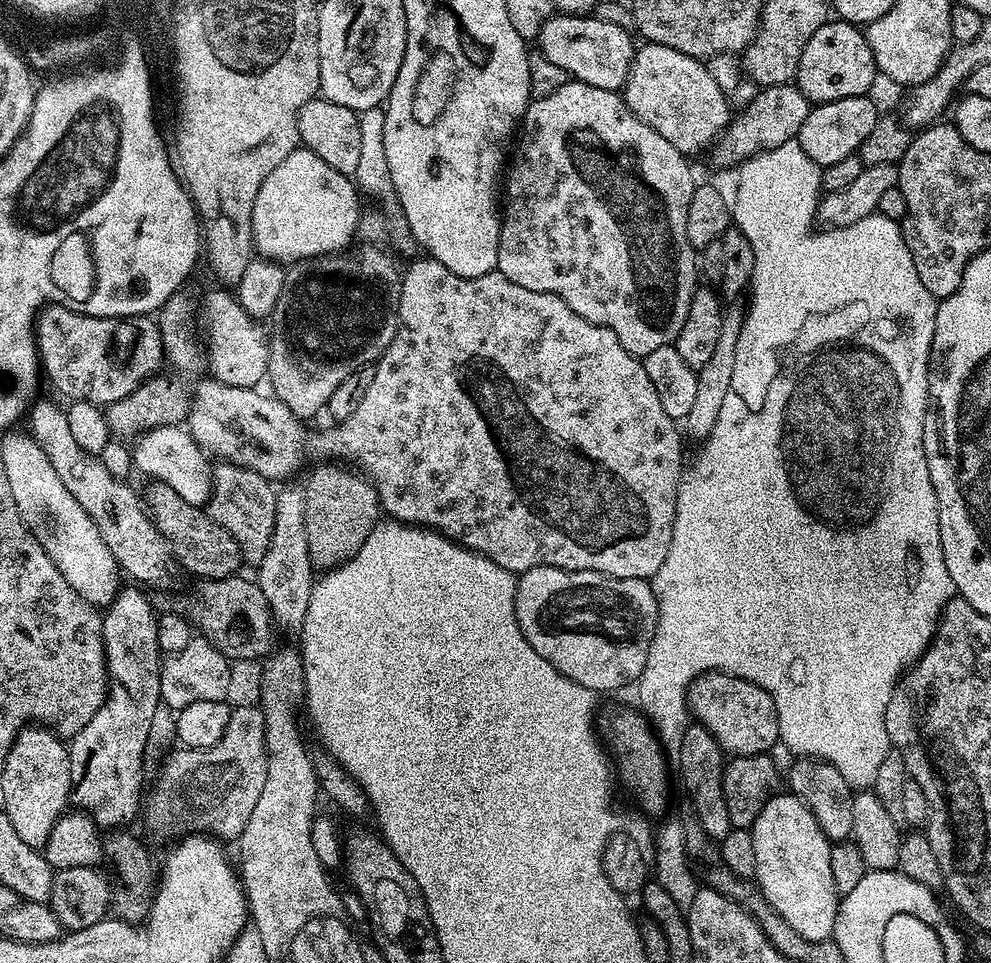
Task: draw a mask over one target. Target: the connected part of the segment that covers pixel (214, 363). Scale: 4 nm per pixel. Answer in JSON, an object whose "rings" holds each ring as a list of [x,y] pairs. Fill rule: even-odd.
{"rings":[[[228,290],[212,292],[202,300],[202,328],[208,331],[206,340],[206,364],[211,375],[226,386],[256,388],[259,380],[268,374],[269,337],[261,325],[240,305],[240,301]]]}

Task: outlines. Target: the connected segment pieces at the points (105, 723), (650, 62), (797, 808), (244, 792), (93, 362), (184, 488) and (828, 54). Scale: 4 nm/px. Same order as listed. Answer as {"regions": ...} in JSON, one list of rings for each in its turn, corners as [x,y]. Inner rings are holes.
{"regions":[[[[121,587],[103,613],[108,698],[98,714],[94,714],[94,718],[90,718],[68,744],[71,803],[79,811],[87,812],[101,830],[116,830],[131,825],[128,823],[135,816],[137,819],[146,792],[144,751],[148,748],[156,715],[162,712],[158,612],[152,609],[143,587],[132,587],[136,588]]],[[[641,43],[632,59],[628,80],[622,95],[628,109],[646,126],[658,130],[666,142],[682,153],[693,154],[711,145],[728,127],[728,100],[712,77],[709,65],[690,54],[682,54],[670,46]]],[[[777,794],[762,806],[762,814],[751,826],[754,838],[757,886],[766,894],[766,902],[807,940],[827,940],[836,925],[842,897],[836,892],[830,852],[833,841],[818,826],[818,818],[797,796]]],[[[237,705],[226,733],[208,748],[178,748],[160,768],[156,785],[146,796],[142,820],[156,836],[207,834],[221,841],[239,841],[266,782],[265,718],[257,705]]],[[[61,304],[45,307],[36,317],[36,351],[40,354],[43,375],[69,401],[85,400],[91,404],[107,406],[126,398],[137,386],[136,364],[148,368],[151,364],[164,364],[164,343],[160,337],[160,326],[148,316],[84,316],[81,312],[71,312]]],[[[162,426],[144,432],[135,437],[130,449],[132,467],[137,473],[140,471],[144,476],[152,476],[148,478],[153,481],[170,486],[170,490],[174,490],[174,494],[179,494],[184,501],[190,502],[190,506],[204,508],[207,505],[212,496],[213,465],[208,464],[209,457],[187,427]]],[[[832,18],[814,30],[810,42],[806,42],[806,50],[802,50],[802,58],[798,58],[794,83],[809,102],[817,105],[834,102],[838,98],[867,96],[873,91],[875,80],[878,80],[878,73],[867,35],[855,24]]]]}

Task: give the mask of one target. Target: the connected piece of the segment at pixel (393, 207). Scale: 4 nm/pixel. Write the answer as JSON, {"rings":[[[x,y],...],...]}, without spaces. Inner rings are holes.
{"rings":[[[371,108],[359,113],[360,129],[362,130],[362,159],[358,161],[358,170],[354,177],[354,183],[365,197],[373,196],[376,200],[384,203],[384,212],[389,216],[388,224],[384,221],[384,216],[380,212],[365,211],[360,218],[358,236],[364,242],[380,242],[380,239],[389,232],[392,235],[392,244],[398,253],[413,257],[418,250],[416,239],[412,236],[410,226],[404,217],[404,211],[400,209],[400,203],[394,190],[394,182],[390,182],[390,166],[386,166],[386,118],[384,108]],[[416,251],[416,253],[414,253]]]}

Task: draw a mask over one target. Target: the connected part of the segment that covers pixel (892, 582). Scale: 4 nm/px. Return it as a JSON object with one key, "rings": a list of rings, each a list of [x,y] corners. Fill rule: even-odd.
{"rings":[[[795,139],[795,140],[787,140],[787,141],[786,141],[786,142],[782,142],[782,146],[774,146],[774,147],[773,147],[773,148],[771,148],[771,149],[770,149],[770,150],[766,150],[766,151],[765,151],[765,152],[759,152],[759,153],[758,153],[758,154],[757,154],[757,155],[756,155],[756,156],[751,156],[751,158],[750,158],[750,159],[748,159],[748,160],[745,160],[745,161],[743,161],[743,163],[741,163],[741,164],[740,164],[740,165],[739,165],[739,168],[738,168],[738,171],[740,171],[740,178],[738,178],[738,179],[737,179],[737,180],[736,180],[736,181],[735,181],[735,184],[734,184],[734,186],[735,186],[735,187],[737,187],[737,188],[738,188],[738,189],[739,189],[739,190],[740,190],[740,208],[730,208],[730,211],[731,211],[731,214],[732,214],[732,218],[733,218],[733,219],[735,219],[735,218],[737,218],[737,217],[738,217],[738,216],[740,216],[740,222],[739,222],[739,224],[738,224],[738,225],[737,225],[737,226],[735,226],[735,227],[737,227],[737,228],[740,228],[740,229],[741,229],[741,230],[742,230],[742,234],[746,234],[746,238],[750,238],[750,246],[754,246],[754,274],[753,274],[753,275],[752,275],[752,282],[751,282],[751,285],[750,285],[750,297],[751,297],[751,296],[752,296],[752,301],[750,301],[750,302],[749,302],[749,304],[746,304],[746,315],[745,315],[745,317],[744,317],[744,325],[743,325],[743,326],[742,326],[742,330],[741,330],[741,331],[740,331],[740,337],[739,337],[739,338],[738,338],[738,350],[737,350],[737,351],[736,351],[736,353],[735,353],[735,354],[734,354],[734,375],[732,375],[732,376],[731,376],[731,378],[730,378],[730,390],[726,390],[726,398],[725,398],[725,399],[724,399],[724,401],[722,401],[722,410],[721,410],[721,412],[719,412],[719,413],[718,413],[718,422],[714,422],[714,430],[713,430],[713,431],[712,431],[712,432],[711,432],[711,434],[709,434],[709,435],[708,435],[708,438],[707,438],[707,440],[705,440],[705,441],[703,441],[703,444],[702,444],[702,448],[704,448],[704,452],[700,452],[700,453],[698,453],[698,454],[697,454],[697,456],[696,456],[696,461],[694,461],[694,462],[693,462],[693,464],[692,464],[692,461],[691,461],[691,463],[689,463],[689,464],[688,464],[688,465],[687,465],[687,467],[685,467],[685,468],[684,468],[684,469],[683,469],[683,472],[682,472],[682,475],[681,475],[681,477],[680,477],[680,489],[679,489],[679,490],[678,490],[678,498],[677,498],[677,499],[676,499],[676,517],[675,517],[675,518],[674,518],[674,530],[673,530],[673,531],[672,531],[672,537],[671,537],[671,538],[670,538],[670,550],[666,550],[666,559],[664,559],[664,561],[662,561],[662,566],[658,566],[658,574],[654,574],[654,575],[653,575],[653,576],[652,576],[652,579],[651,579],[651,581],[650,581],[650,583],[651,583],[651,585],[652,585],[652,589],[653,589],[653,590],[654,590],[654,598],[655,598],[655,599],[656,599],[656,601],[657,601],[657,602],[658,602],[658,626],[657,626],[657,627],[656,627],[656,629],[655,629],[655,630],[654,630],[654,638],[653,638],[653,639],[652,639],[652,641],[651,641],[651,642],[650,642],[650,654],[646,654],[646,666],[645,666],[645,667],[644,667],[644,669],[643,669],[643,670],[642,670],[642,674],[641,674],[641,675],[640,675],[640,679],[639,679],[639,680],[637,680],[637,681],[636,681],[636,683],[635,683],[635,685],[634,685],[634,691],[636,691],[636,696],[637,696],[637,698],[638,698],[638,699],[640,699],[640,704],[639,704],[639,703],[638,703],[638,708],[639,708],[639,711],[641,711],[641,712],[643,712],[643,713],[644,713],[644,715],[645,715],[645,716],[647,716],[647,717],[648,717],[648,719],[649,719],[649,721],[650,721],[650,723],[651,723],[651,726],[652,726],[652,728],[653,728],[653,729],[654,729],[654,731],[655,731],[655,732],[656,732],[656,737],[657,737],[657,738],[659,738],[659,740],[660,740],[660,747],[661,747],[661,748],[663,748],[663,749],[664,749],[664,751],[665,751],[665,753],[667,753],[667,755],[668,755],[668,756],[669,756],[669,757],[672,757],[672,758],[676,758],[676,757],[679,757],[679,754],[680,754],[680,751],[681,751],[681,750],[682,750],[682,737],[684,737],[684,736],[685,736],[685,734],[686,734],[686,730],[687,730],[687,728],[688,728],[688,726],[689,726],[689,723],[690,723],[690,713],[689,713],[689,710],[688,710],[688,688],[689,688],[689,687],[690,687],[690,686],[691,686],[691,684],[692,684],[692,681],[693,681],[693,680],[695,680],[695,679],[696,679],[696,677],[698,677],[698,676],[703,676],[703,675],[704,675],[704,673],[705,673],[705,672],[725,672],[725,673],[726,673],[726,674],[730,674],[730,675],[731,675],[731,676],[737,676],[737,677],[738,677],[738,678],[742,678],[742,679],[743,679],[743,680],[745,680],[745,681],[746,681],[746,682],[750,682],[750,683],[751,683],[751,684],[753,684],[753,685],[754,685],[754,686],[762,686],[762,690],[766,690],[766,694],[770,694],[770,698],[771,698],[771,699],[772,699],[772,701],[773,701],[773,702],[774,702],[774,706],[775,706],[775,707],[776,707],[776,718],[775,718],[775,721],[774,721],[774,728],[775,728],[775,731],[776,731],[776,732],[777,732],[777,733],[778,733],[778,740],[779,740],[779,743],[780,743],[780,740],[781,740],[781,742],[782,742],[782,743],[784,743],[784,744],[785,744],[785,746],[786,746],[786,747],[788,747],[788,748],[789,748],[789,750],[790,750],[790,751],[792,751],[792,752],[793,752],[793,754],[794,754],[794,755],[793,755],[793,757],[796,757],[796,758],[811,758],[811,759],[814,759],[814,760],[825,760],[825,761],[826,761],[826,762],[830,762],[830,766],[834,766],[834,770],[838,770],[838,771],[839,771],[839,772],[840,772],[840,773],[841,773],[841,774],[842,774],[842,778],[846,778],[846,782],[847,782],[847,783],[848,783],[848,784],[849,784],[849,785],[850,785],[850,787],[852,787],[852,788],[853,788],[853,790],[868,790],[868,789],[871,789],[871,787],[872,787],[872,783],[873,783],[873,782],[874,782],[874,778],[878,778],[878,769],[879,769],[879,768],[881,768],[881,767],[882,767],[882,761],[884,761],[884,759],[885,759],[885,758],[886,758],[886,754],[887,754],[887,753],[888,753],[888,752],[890,752],[890,751],[893,751],[893,746],[892,746],[892,739],[890,739],[890,737],[889,737],[889,736],[888,736],[888,735],[887,735],[887,734],[886,734],[886,706],[890,706],[890,694],[894,694],[894,686],[895,686],[895,685],[896,685],[896,683],[898,683],[898,681],[899,681],[899,680],[900,680],[900,678],[901,678],[901,676],[903,676],[903,675],[904,675],[904,673],[905,673],[905,672],[907,672],[907,671],[908,671],[908,669],[909,669],[909,668],[911,668],[911,667],[912,667],[912,665],[913,665],[913,664],[915,664],[915,663],[916,663],[916,661],[917,661],[917,660],[919,660],[919,659],[920,659],[920,656],[921,656],[921,655],[922,655],[922,654],[923,654],[923,653],[924,653],[924,651],[925,651],[925,650],[926,650],[926,649],[928,649],[928,648],[929,648],[929,647],[930,647],[930,645],[931,645],[931,642],[932,642],[932,637],[933,637],[933,636],[935,636],[935,635],[936,635],[936,630],[937,630],[937,627],[938,627],[938,625],[939,625],[939,623],[940,623],[940,615],[941,615],[941,614],[942,614],[942,610],[943,610],[943,609],[944,609],[944,607],[945,607],[945,606],[946,606],[946,602],[950,602],[950,601],[951,601],[951,600],[952,600],[952,598],[953,598],[953,596],[955,596],[955,595],[957,595],[957,591],[956,591],[956,587],[955,587],[955,586],[954,586],[954,582],[953,582],[953,581],[952,581],[952,579],[951,579],[951,578],[950,578],[950,570],[946,570],[946,558],[945,558],[945,557],[944,557],[944,555],[943,555],[943,554],[942,554],[942,538],[941,538],[941,537],[940,537],[940,527],[939,527],[939,526],[938,526],[938,498],[937,498],[937,497],[936,497],[936,495],[935,495],[935,494],[934,494],[934,486],[933,486],[933,485],[932,485],[932,483],[931,483],[931,482],[930,482],[930,466],[926,466],[926,450],[925,450],[925,449],[924,449],[924,419],[925,419],[925,418],[926,418],[926,414],[927,414],[927,413],[928,413],[928,363],[929,363],[929,362],[930,362],[930,354],[931,354],[931,353],[932,353],[932,339],[933,339],[933,338],[934,338],[934,322],[935,322],[935,321],[936,321],[936,310],[937,310],[937,307],[938,307],[938,301],[937,301],[937,299],[936,299],[936,297],[935,297],[935,296],[932,296],[932,295],[931,295],[931,294],[930,294],[930,290],[926,290],[926,286],[922,286],[922,278],[918,278],[918,266],[914,266],[914,258],[913,258],[913,257],[912,257],[912,255],[911,255],[911,254],[910,254],[910,250],[909,250],[909,249],[908,249],[908,247],[907,247],[907,246],[906,246],[906,242],[905,242],[905,241],[904,241],[904,234],[903,234],[903,231],[902,231],[902,228],[901,228],[901,225],[900,225],[900,224],[899,224],[899,223],[897,223],[897,221],[894,221],[894,220],[891,220],[891,219],[890,219],[890,218],[888,218],[888,217],[884,217],[884,216],[882,216],[882,215],[879,215],[879,214],[877,214],[877,215],[874,215],[874,216],[867,216],[867,217],[866,217],[866,218],[862,218],[862,222],[854,222],[854,223],[853,223],[853,224],[851,224],[851,225],[850,225],[850,226],[842,226],[842,227],[841,227],[841,228],[834,228],[834,227],[831,227],[831,226],[828,226],[828,227],[825,227],[825,228],[824,228],[824,229],[823,229],[823,230],[824,230],[824,231],[825,231],[825,232],[808,232],[808,227],[810,227],[810,226],[811,226],[811,224],[812,224],[812,216],[813,216],[813,220],[814,220],[814,217],[815,217],[815,216],[816,216],[816,215],[817,215],[817,212],[818,212],[818,205],[819,205],[819,202],[820,202],[820,200],[821,200],[821,197],[822,197],[822,185],[821,185],[821,173],[822,173],[822,169],[821,169],[821,167],[820,167],[820,165],[819,165],[819,164],[815,164],[815,163],[814,163],[814,161],[813,161],[813,160],[812,160],[812,159],[811,159],[811,158],[810,158],[810,157],[808,157],[808,155],[807,155],[807,154],[806,154],[806,150],[802,150],[802,146],[801,146],[801,145],[800,145],[800,141],[799,141],[799,139]]]}

